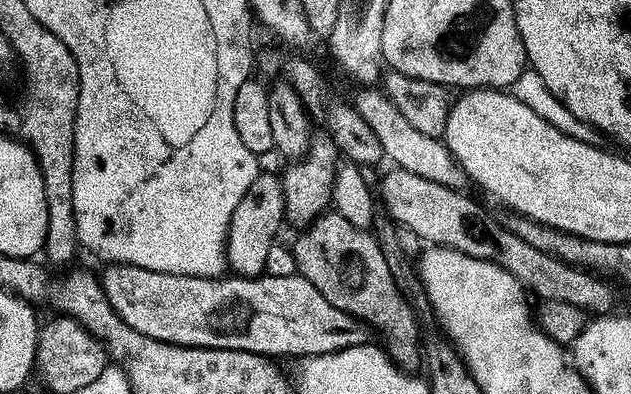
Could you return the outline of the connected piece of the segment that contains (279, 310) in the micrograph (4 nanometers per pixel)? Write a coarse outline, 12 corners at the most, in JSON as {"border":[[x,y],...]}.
{"border":[[125,264],[102,294],[158,344],[275,359],[371,341],[297,272]]}

